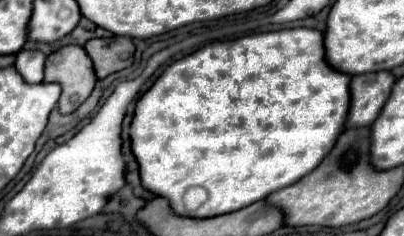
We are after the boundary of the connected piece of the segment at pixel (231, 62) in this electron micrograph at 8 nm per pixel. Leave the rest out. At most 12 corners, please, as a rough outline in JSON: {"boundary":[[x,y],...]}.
{"boundary":[[315,29],[207,43],[139,97],[141,185],[197,219],[311,173],[349,75]]}

